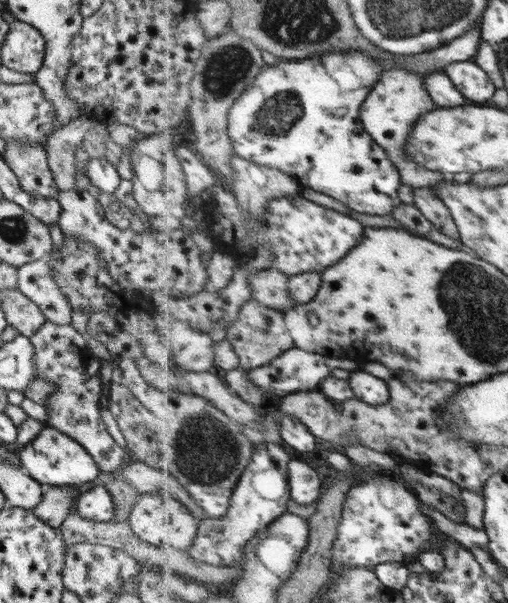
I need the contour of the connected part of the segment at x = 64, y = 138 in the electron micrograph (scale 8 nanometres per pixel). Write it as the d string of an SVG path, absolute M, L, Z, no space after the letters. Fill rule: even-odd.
M80 114L68 124L54 128L46 137L47 165L58 190L76 188L73 152L93 121Z

